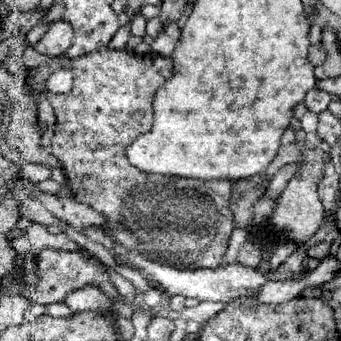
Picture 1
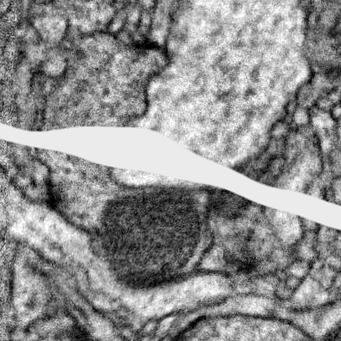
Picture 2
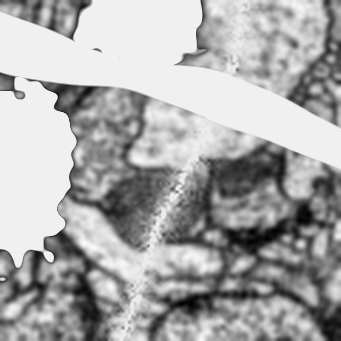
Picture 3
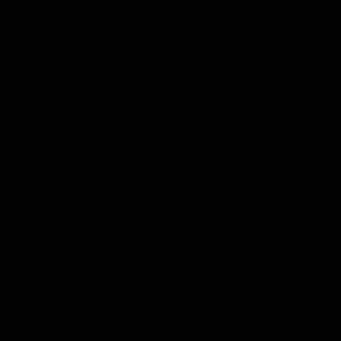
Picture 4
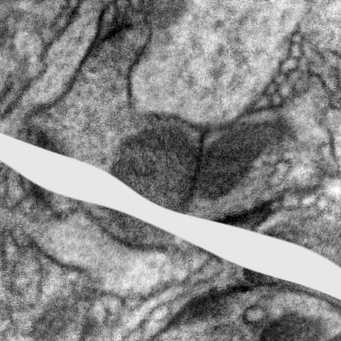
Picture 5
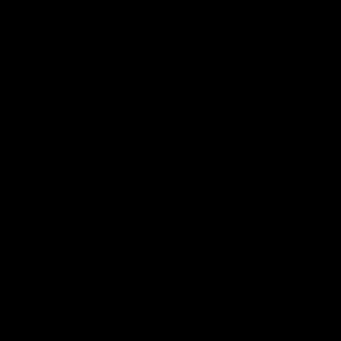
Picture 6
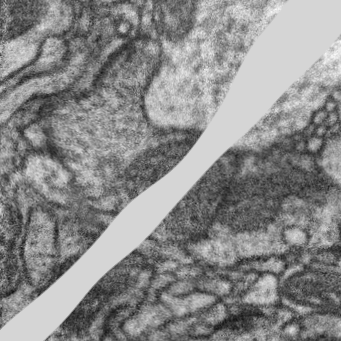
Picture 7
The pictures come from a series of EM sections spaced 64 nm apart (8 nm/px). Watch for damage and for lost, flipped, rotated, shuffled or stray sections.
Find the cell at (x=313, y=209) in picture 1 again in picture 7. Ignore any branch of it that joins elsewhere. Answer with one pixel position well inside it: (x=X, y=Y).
(x=340, y=161)

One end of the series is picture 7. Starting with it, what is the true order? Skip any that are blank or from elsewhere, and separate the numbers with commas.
7, 5, 3, 2, 1

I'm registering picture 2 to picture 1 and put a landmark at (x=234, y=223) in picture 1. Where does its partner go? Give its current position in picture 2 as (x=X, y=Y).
(x=215, y=231)

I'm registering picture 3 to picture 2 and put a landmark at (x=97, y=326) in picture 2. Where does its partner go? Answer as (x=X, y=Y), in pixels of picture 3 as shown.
(x=101, y=285)

